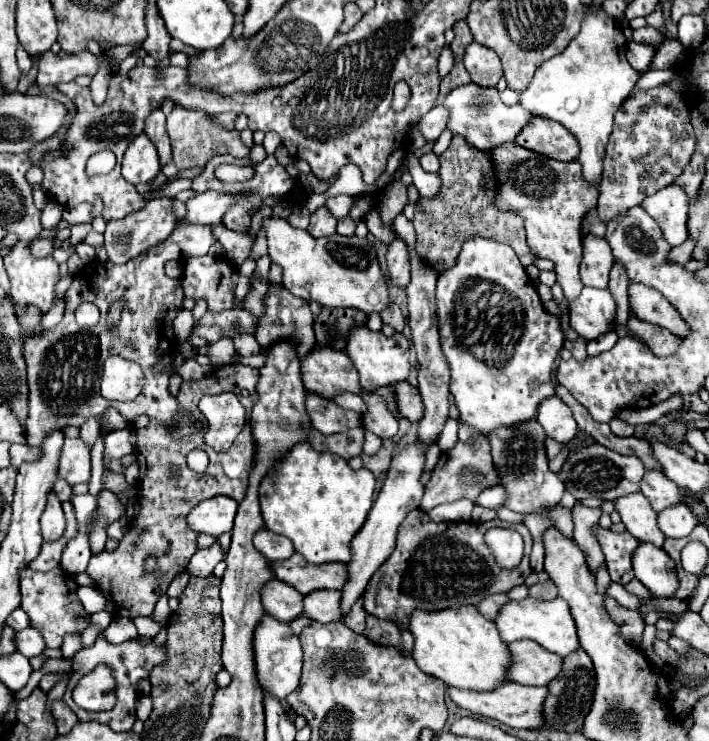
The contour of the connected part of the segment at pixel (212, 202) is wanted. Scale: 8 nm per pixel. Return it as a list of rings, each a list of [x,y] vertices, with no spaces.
[[[218,191],[198,193],[196,197],[186,201],[186,217],[182,221],[188,221],[192,225],[220,223],[228,207],[242,197],[244,195],[228,195],[228,193],[218,193]]]

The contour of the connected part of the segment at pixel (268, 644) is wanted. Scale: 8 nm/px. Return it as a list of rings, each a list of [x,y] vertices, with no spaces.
[[[264,613],[260,625],[256,625],[252,645],[256,653],[256,677],[258,677],[258,685],[262,687],[262,693],[264,695],[268,693],[276,699],[286,699],[300,681],[300,671],[302,671],[300,639],[292,633],[288,623],[276,621],[274,617],[268,617],[268,613]]]

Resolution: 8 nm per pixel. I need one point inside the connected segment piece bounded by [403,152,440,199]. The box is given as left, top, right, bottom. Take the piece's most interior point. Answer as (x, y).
(427, 184)

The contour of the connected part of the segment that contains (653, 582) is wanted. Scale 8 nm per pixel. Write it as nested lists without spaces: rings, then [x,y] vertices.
[[[642,543],[634,553],[634,573],[636,579],[650,591],[654,599],[670,599],[674,597],[678,585],[676,563],[664,553],[664,549],[656,549],[650,543]]]

